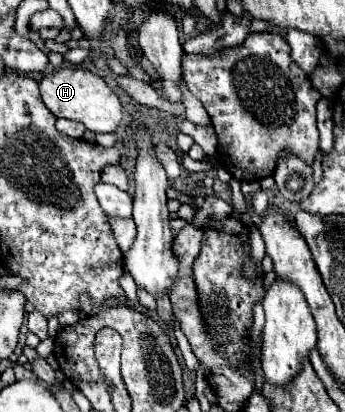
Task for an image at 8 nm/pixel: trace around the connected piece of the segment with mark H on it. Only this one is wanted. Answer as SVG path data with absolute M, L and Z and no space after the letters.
M59 68L51 74L45 74L39 82L41 98L45 106L61 118L69 118L85 124L91 132L115 132L123 120L123 104L113 88L105 84L97 74L83 68Z

